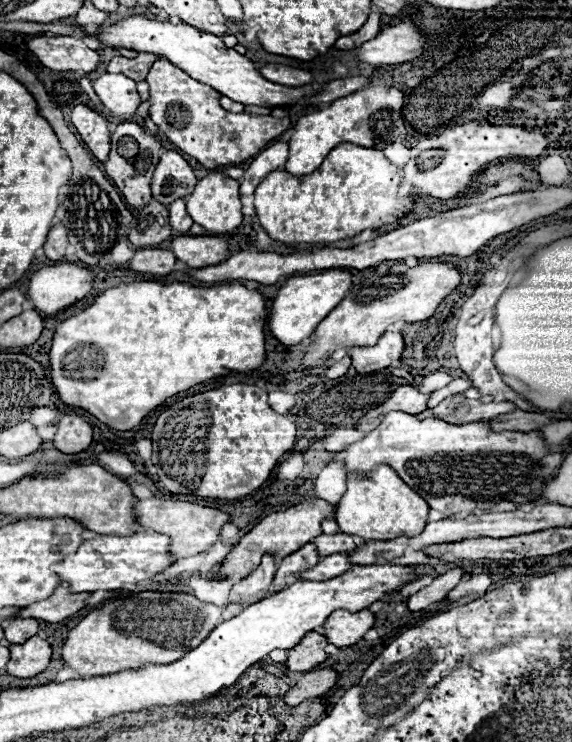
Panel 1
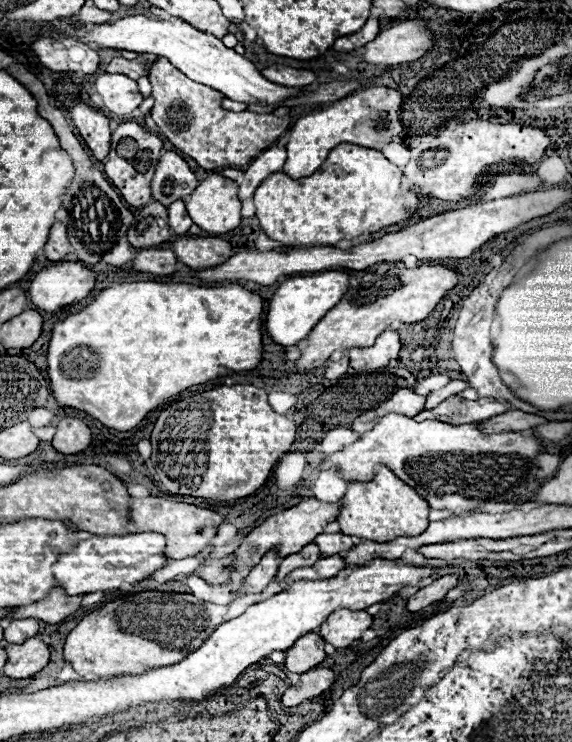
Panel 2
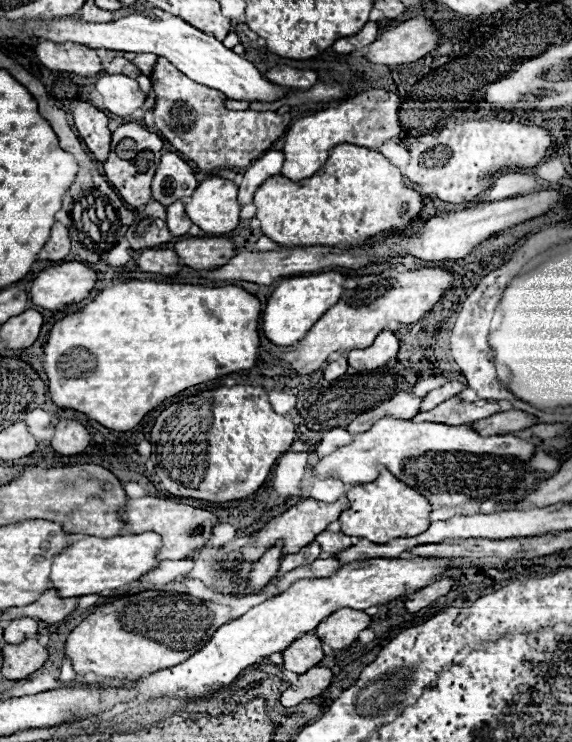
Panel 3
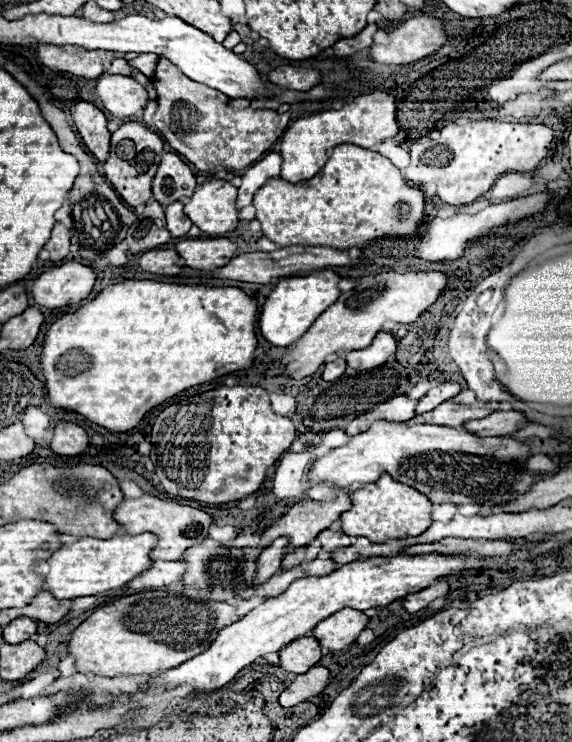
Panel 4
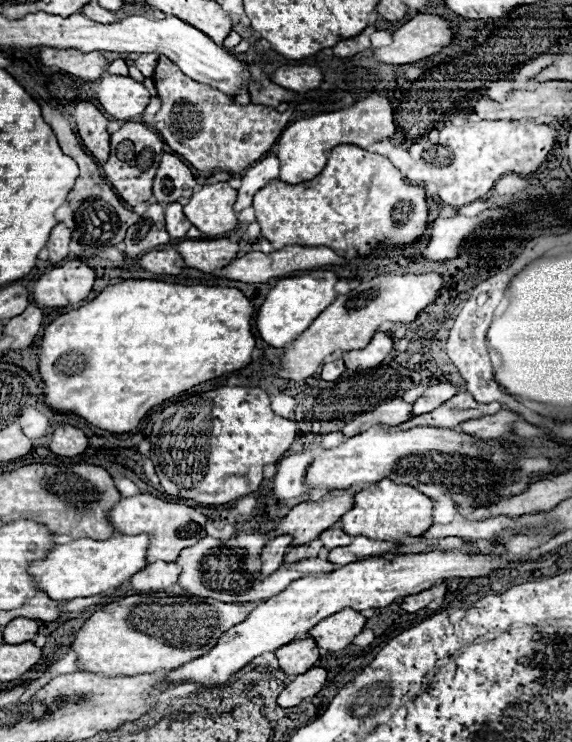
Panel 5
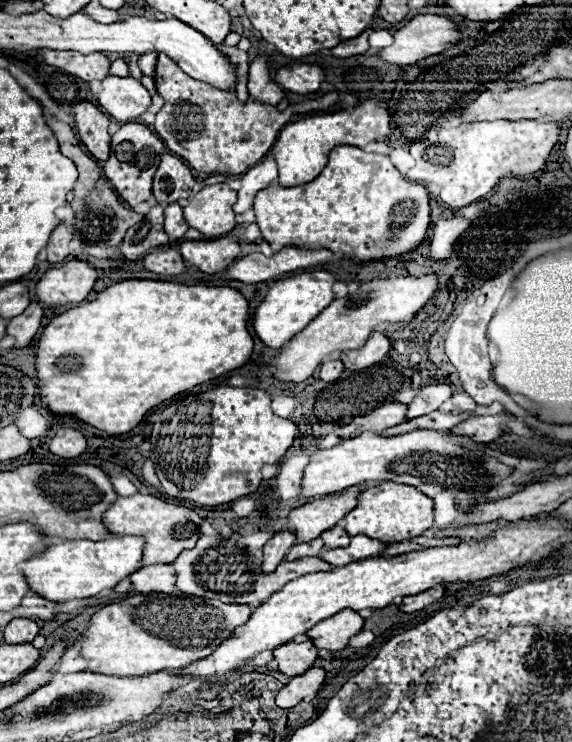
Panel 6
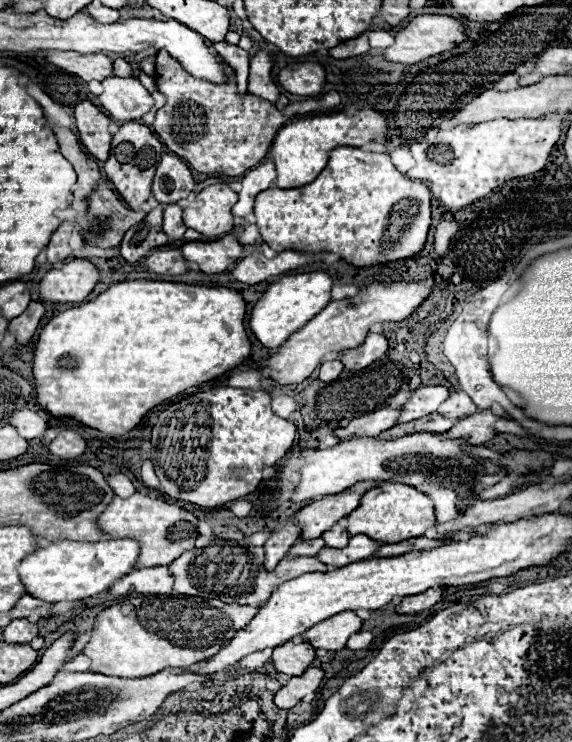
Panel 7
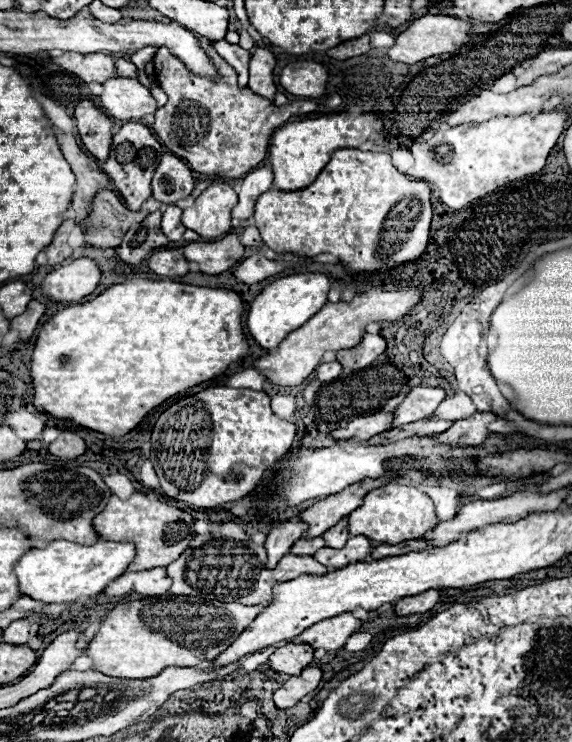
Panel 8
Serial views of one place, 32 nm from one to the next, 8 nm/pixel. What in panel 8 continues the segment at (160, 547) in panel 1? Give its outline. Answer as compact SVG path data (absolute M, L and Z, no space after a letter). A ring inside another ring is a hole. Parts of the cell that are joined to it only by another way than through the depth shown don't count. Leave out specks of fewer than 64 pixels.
M54 540L26 552L16 564L16 576L22 594L34 600L46 604L74 602L76 598L98 596L110 582L128 572L128 564L132 564L134 556L136 548L132 542L100 540L96 544L76 544L68 540Z

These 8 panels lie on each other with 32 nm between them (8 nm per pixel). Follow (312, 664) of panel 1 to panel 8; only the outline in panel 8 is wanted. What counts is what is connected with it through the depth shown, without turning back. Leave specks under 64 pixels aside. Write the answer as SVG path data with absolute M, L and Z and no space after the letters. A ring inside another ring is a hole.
M286 644L284 648L276 648L270 656L270 666L276 672L284 672L288 676L300 674L314 660L314 648L308 644Z

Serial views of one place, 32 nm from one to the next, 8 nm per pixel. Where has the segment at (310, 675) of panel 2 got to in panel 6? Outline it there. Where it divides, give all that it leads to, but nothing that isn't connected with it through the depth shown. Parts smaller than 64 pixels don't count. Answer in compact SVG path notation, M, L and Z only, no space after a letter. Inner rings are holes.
M310 668L302 676L294 676L276 696L276 704L280 708L292 708L302 702L306 696L316 696L316 692L324 686L326 670Z

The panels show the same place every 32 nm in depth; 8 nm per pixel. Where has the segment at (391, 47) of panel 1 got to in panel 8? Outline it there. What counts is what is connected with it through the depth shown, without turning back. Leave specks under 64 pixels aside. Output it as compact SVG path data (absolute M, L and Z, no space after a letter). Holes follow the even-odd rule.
M424 14L410 22L410 26L396 36L396 44L388 50L388 58L394 62L404 64L416 64L430 56L438 56L444 52L452 52L466 44L470 40L470 22L454 18L454 16L442 16L442 14Z

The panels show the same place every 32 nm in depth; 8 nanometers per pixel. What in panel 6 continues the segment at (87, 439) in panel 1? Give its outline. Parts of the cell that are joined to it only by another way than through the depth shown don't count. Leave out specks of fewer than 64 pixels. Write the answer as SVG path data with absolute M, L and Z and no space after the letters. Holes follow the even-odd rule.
M60 428L50 440L50 452L62 458L76 458L86 450L86 438L74 428Z

